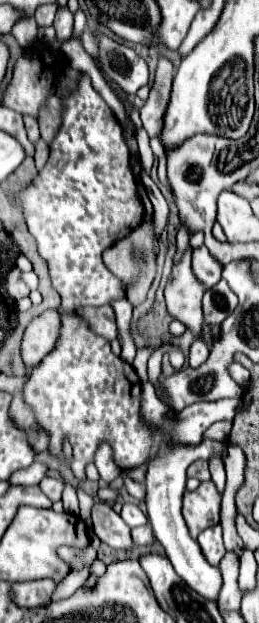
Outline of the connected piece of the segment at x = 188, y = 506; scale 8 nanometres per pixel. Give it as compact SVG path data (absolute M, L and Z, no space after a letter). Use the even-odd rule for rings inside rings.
M213 481L201 483L195 491L185 491L183 496L182 515L193 537L203 529L219 523L221 511L221 493Z

